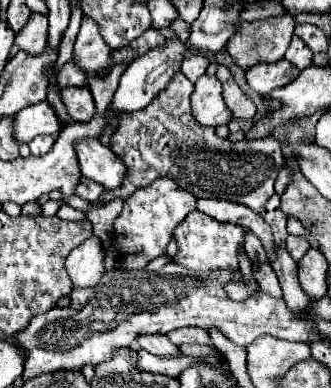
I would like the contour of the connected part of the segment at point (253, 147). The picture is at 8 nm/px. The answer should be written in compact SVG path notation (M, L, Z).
M179 72L147 108L119 116L119 126L111 136L111 150L127 162L127 178L119 190L107 190L103 202L129 198L137 188L145 188L153 180L167 176L195 194L195 198L231 200L257 212L263 210L273 194L277 174L285 164L281 142L275 136L241 142L219 138L213 128L201 126L191 118L191 90L193 84Z

